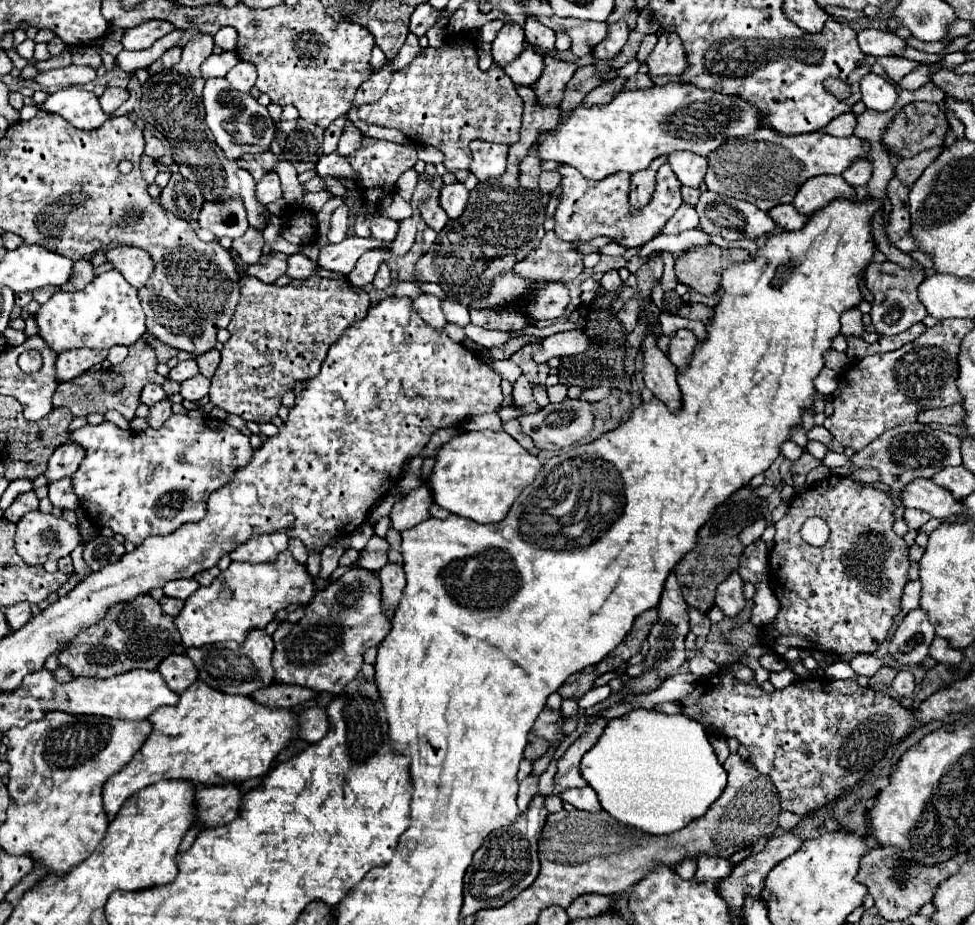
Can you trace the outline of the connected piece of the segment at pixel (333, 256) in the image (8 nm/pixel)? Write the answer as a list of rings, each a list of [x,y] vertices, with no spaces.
[[[347,237],[345,241],[333,245],[329,243],[327,247],[321,247],[321,255],[319,255],[319,265],[343,275],[349,275],[357,263],[357,259],[369,251],[369,249],[379,249],[379,247],[387,247],[383,241],[379,239],[361,239],[361,237]]]

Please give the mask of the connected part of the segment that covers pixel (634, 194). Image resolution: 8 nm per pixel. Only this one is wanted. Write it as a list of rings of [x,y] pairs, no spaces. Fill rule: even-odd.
[[[657,157],[651,161],[651,165],[645,171],[637,171],[631,175],[631,193],[629,193],[629,203],[633,209],[643,207],[649,203],[653,191],[655,191],[655,173],[657,169],[667,163],[667,157]]]

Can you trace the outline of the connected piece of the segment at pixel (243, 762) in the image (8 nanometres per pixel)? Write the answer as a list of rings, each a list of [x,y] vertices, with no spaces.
[[[197,681],[189,691],[181,693],[179,705],[173,707],[161,707],[149,715],[149,721],[153,725],[153,731],[141,745],[141,749],[133,755],[133,759],[121,769],[121,773],[115,773],[107,779],[103,785],[103,809],[107,811],[107,819],[113,821],[119,813],[121,805],[141,791],[143,787],[149,787],[161,779],[185,779],[193,785],[239,785],[251,777],[261,777],[269,771],[273,759],[277,753],[293,741],[293,723],[297,723],[297,715],[289,709],[277,709],[269,711],[269,707],[257,707],[257,703],[249,703],[249,697],[245,695],[225,695],[219,693],[205,683]]]

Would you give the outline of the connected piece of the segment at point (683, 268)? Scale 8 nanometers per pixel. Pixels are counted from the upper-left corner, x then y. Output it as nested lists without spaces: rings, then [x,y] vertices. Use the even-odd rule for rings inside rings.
[[[717,245],[691,247],[675,259],[677,283],[683,283],[703,295],[713,295],[719,291],[721,271],[745,259],[749,259],[745,249],[721,249]]]

